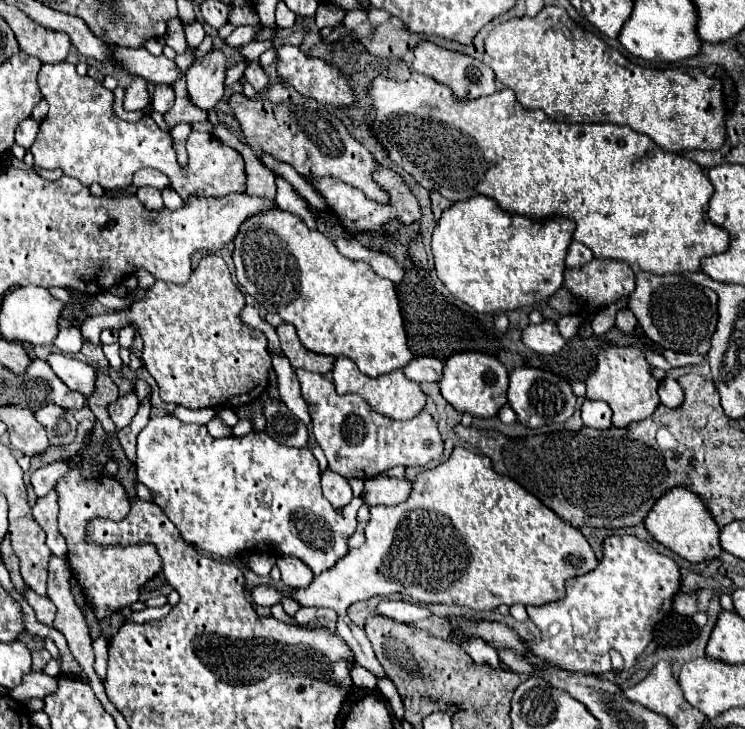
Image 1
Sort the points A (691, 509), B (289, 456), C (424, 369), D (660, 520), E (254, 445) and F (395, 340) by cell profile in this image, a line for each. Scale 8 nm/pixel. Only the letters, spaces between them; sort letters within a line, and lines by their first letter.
A D
B E
C
F

